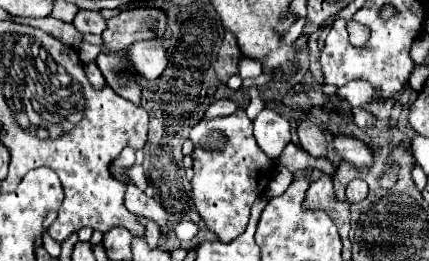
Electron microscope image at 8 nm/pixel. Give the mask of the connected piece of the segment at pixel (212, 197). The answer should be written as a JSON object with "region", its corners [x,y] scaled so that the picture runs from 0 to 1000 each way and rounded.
{"region":[[[555,418],[531,448],[462,464],[443,502],[443,540],[452,556],[443,762],[476,862],[508,908],[508,923],[536,931],[569,893],[583,839],[583,793],[620,732],[643,625],[606,579],[587,517],[587,464],[573,448],[569,418]]]}

